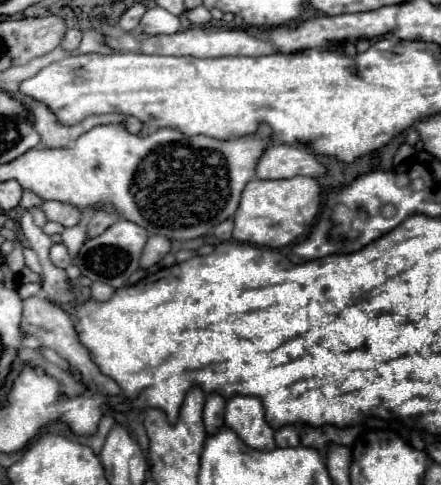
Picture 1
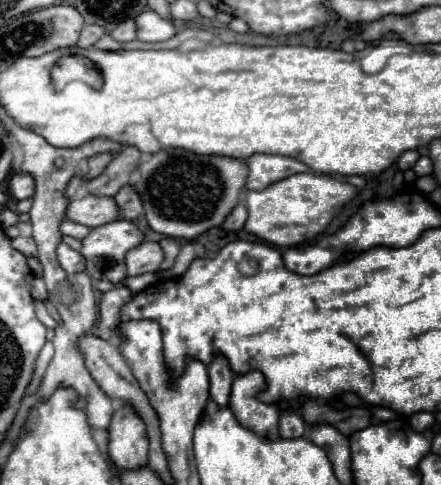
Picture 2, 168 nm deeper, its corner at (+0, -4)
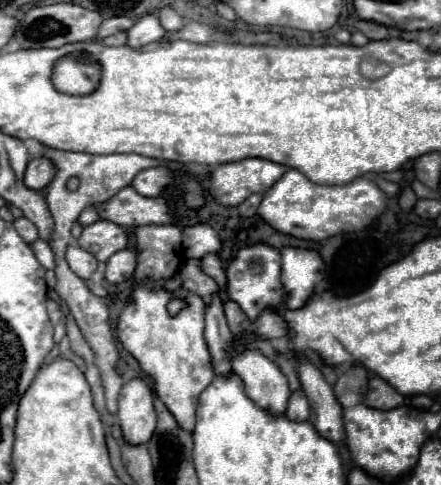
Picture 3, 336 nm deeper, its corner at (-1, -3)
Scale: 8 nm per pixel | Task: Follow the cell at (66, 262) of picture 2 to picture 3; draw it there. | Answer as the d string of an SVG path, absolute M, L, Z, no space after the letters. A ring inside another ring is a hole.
M69 245L67 247L67 263L69 263L71 271L81 279L87 279L97 269L95 257L89 251L81 249L79 245Z

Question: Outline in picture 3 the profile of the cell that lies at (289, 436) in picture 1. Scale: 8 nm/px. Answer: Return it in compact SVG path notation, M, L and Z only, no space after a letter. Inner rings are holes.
M295 391L289 399L289 405L287 405L287 411L285 411L287 419L309 419L309 403L303 395L303 391Z

